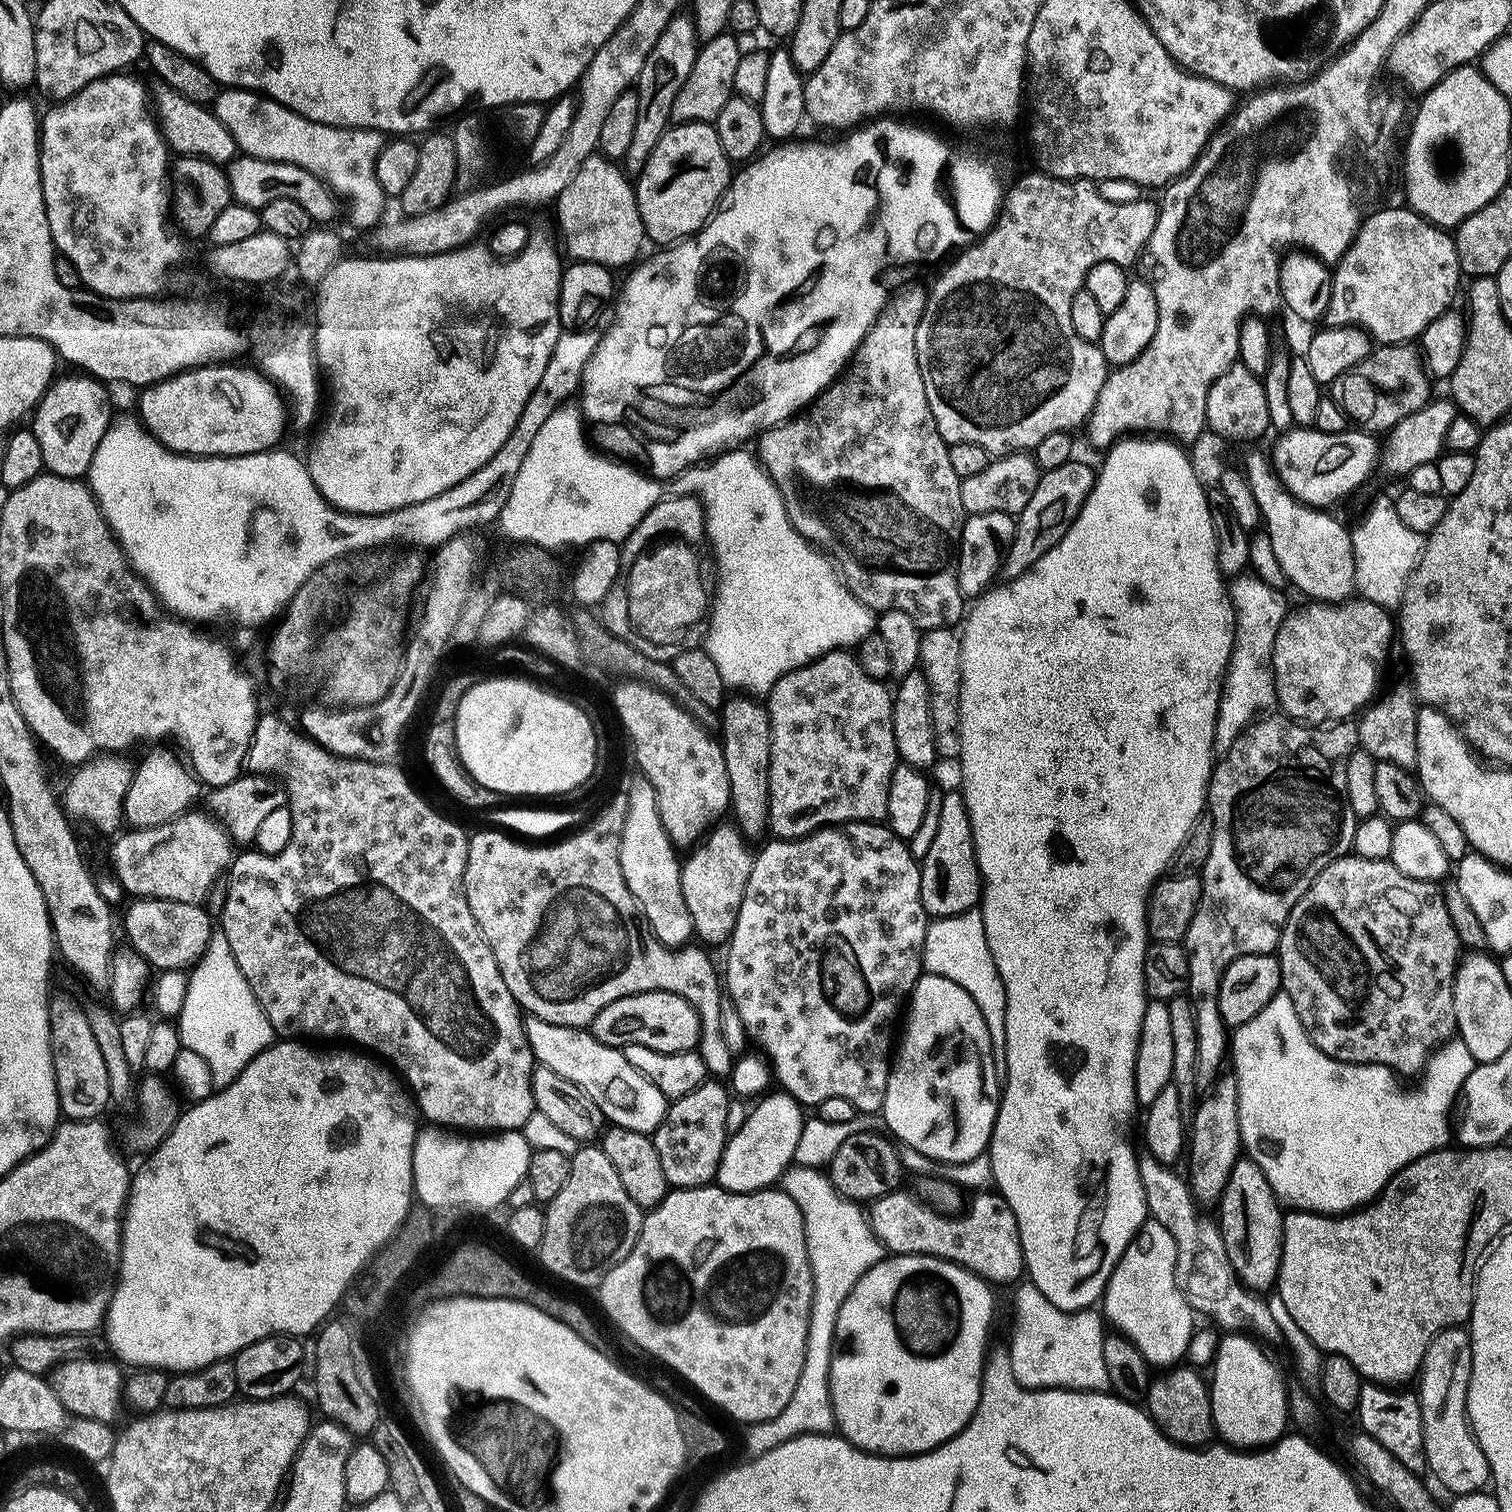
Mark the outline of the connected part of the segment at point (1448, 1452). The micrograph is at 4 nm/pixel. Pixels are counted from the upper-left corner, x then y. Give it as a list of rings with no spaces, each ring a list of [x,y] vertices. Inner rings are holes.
[[[1463,1327],[1450,1328],[1440,1336],[1434,1338],[1430,1350],[1424,1359],[1424,1366],[1418,1373],[1420,1388],[1418,1395],[1420,1405],[1424,1411],[1424,1437],[1426,1438],[1426,1458],[1428,1459],[1428,1472],[1436,1475],[1436,1480],[1452,1492],[1453,1497],[1483,1492],[1489,1487],[1492,1471],[1490,1462],[1477,1442],[1472,1432],[1472,1424],[1468,1421],[1467,1411],[1462,1410],[1462,1401],[1470,1390],[1470,1378],[1472,1377],[1472,1337]]]

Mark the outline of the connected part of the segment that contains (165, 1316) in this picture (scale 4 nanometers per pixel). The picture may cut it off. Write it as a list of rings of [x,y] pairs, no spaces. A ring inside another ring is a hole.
[[[276,1042],[276,1043],[273,1043],[273,1044],[272,1044],[272,1045],[271,1045],[271,1046],[269,1046],[269,1047],[267,1047],[267,1048],[265,1048],[265,1049],[264,1049],[264,1051],[262,1051],[262,1052],[259,1052],[259,1053],[258,1053],[258,1055],[257,1055],[257,1056],[256,1056],[256,1057],[255,1057],[255,1058],[253,1058],[253,1060],[252,1060],[252,1061],[251,1061],[251,1062],[250,1062],[250,1063],[249,1063],[249,1064],[248,1064],[248,1065],[247,1065],[247,1066],[246,1066],[246,1068],[245,1068],[245,1070],[244,1070],[244,1072],[243,1072],[243,1073],[241,1073],[241,1075],[240,1075],[240,1076],[239,1076],[239,1077],[237,1077],[237,1079],[236,1079],[236,1080],[235,1080],[235,1081],[233,1081],[233,1083],[232,1083],[232,1084],[231,1084],[231,1085],[229,1085],[229,1087],[228,1087],[228,1088],[222,1088],[222,1089],[219,1089],[219,1091],[217,1091],[217,1092],[216,1092],[216,1093],[215,1093],[215,1094],[213,1094],[213,1095],[212,1095],[212,1096],[211,1096],[211,1097],[209,1097],[209,1099],[208,1099],[208,1100],[201,1100],[201,1101],[199,1101],[199,1102],[196,1102],[196,1103],[193,1103],[193,1104],[192,1104],[192,1105],[191,1105],[191,1107],[192,1107],[192,1109],[190,1109],[190,1110],[189,1110],[189,1112],[188,1112],[188,1109],[187,1109],[187,1111],[185,1111],[185,1112],[184,1112],[184,1113],[183,1113],[183,1115],[181,1115],[181,1118],[180,1118],[180,1120],[179,1120],[179,1121],[178,1121],[178,1122],[177,1122],[177,1123],[176,1123],[176,1125],[175,1125],[175,1126],[174,1126],[174,1130],[173,1130],[173,1131],[172,1131],[172,1133],[171,1133],[171,1134],[169,1134],[169,1135],[168,1135],[168,1136],[167,1136],[167,1137],[166,1137],[166,1139],[164,1139],[164,1143],[163,1143],[163,1144],[161,1144],[161,1145],[160,1145],[160,1147],[159,1147],[159,1148],[157,1148],[157,1149],[156,1149],[156,1151],[155,1151],[155,1152],[153,1152],[153,1153],[151,1153],[151,1156],[150,1156],[150,1159],[149,1159],[149,1160],[152,1160],[152,1161],[150,1161],[150,1162],[149,1162],[149,1164],[148,1164],[148,1165],[146,1165],[146,1166],[145,1166],[145,1168],[144,1168],[144,1169],[142,1169],[142,1170],[141,1170],[141,1172],[140,1172],[140,1173],[139,1173],[139,1172],[138,1172],[138,1171],[137,1171],[137,1172],[136,1172],[136,1173],[135,1173],[135,1176],[134,1176],[134,1179],[133,1179],[133,1182],[132,1182],[132,1195],[131,1195],[131,1196],[129,1196],[129,1197],[128,1197],[128,1206],[127,1206],[127,1209],[126,1209],[126,1215],[125,1215],[125,1217],[124,1217],[124,1245],[123,1245],[123,1246],[122,1246],[122,1254],[123,1254],[123,1255],[124,1255],[124,1258],[123,1258],[123,1261],[122,1261],[122,1263],[121,1263],[121,1266],[120,1266],[120,1274],[119,1274],[119,1277],[118,1277],[118,1283],[117,1283],[117,1286],[116,1286],[116,1293],[115,1293],[115,1294],[114,1294],[114,1298],[113,1298],[113,1299],[112,1299],[112,1304],[111,1304],[111,1306],[110,1306],[110,1307],[109,1307],[109,1308],[108,1308],[108,1319],[107,1319],[107,1321],[106,1321],[106,1333],[107,1333],[107,1332],[108,1332],[108,1344],[109,1344],[109,1346],[110,1346],[110,1347],[112,1347],[112,1348],[113,1348],[113,1350],[114,1350],[114,1351],[116,1351],[116,1356],[117,1356],[117,1357],[116,1357],[116,1356],[115,1356],[115,1359],[116,1359],[116,1360],[117,1360],[117,1361],[119,1361],[119,1363],[120,1363],[120,1364],[121,1364],[121,1365],[124,1365],[124,1366],[127,1366],[127,1364],[129,1364],[129,1366],[130,1366],[130,1367],[132,1367],[132,1370],[155,1370],[155,1371],[158,1371],[158,1372],[162,1372],[162,1373],[165,1373],[165,1374],[179,1374],[179,1373],[181,1373],[181,1372],[197,1372],[197,1371],[198,1371],[198,1370],[202,1370],[202,1369],[203,1369],[203,1368],[205,1368],[205,1367],[206,1367],[206,1366],[210,1366],[210,1365],[211,1365],[211,1364],[213,1364],[213,1363],[214,1363],[214,1362],[218,1362],[218,1361],[219,1361],[219,1360],[232,1360],[232,1359],[233,1359],[233,1358],[235,1358],[235,1357],[237,1357],[237,1356],[239,1356],[239,1355],[241,1355],[241,1354],[243,1354],[243,1352],[245,1352],[245,1351],[246,1351],[246,1350],[247,1350],[247,1349],[248,1349],[248,1348],[249,1348],[249,1347],[250,1347],[250,1346],[254,1346],[254,1345],[255,1345],[255,1344],[257,1344],[257,1343],[258,1343],[258,1342],[262,1342],[262,1341],[263,1341],[263,1340],[269,1340],[269,1339],[270,1339],[270,1338],[271,1338],[271,1337],[272,1337],[272,1336],[286,1336],[286,1337],[289,1337],[289,1338],[304,1338],[304,1335],[306,1335],[306,1334],[307,1334],[307,1332],[308,1332],[308,1331],[310,1331],[310,1330],[311,1330],[311,1328],[315,1328],[315,1330],[316,1330],[316,1329],[319,1329],[319,1328],[320,1328],[320,1327],[321,1327],[321,1325],[323,1325],[323,1324],[324,1324],[324,1323],[325,1323],[325,1321],[327,1321],[327,1320],[328,1320],[328,1319],[329,1319],[329,1317],[331,1317],[331,1316],[332,1316],[332,1315],[330,1315],[330,1314],[331,1314],[331,1312],[332,1312],[332,1311],[334,1311],[334,1310],[336,1310],[336,1311],[337,1311],[337,1309],[339,1309],[339,1308],[340,1308],[340,1307],[341,1307],[341,1301],[342,1301],[342,1300],[343,1300],[343,1299],[344,1299],[344,1296],[345,1296],[345,1295],[346,1295],[346,1294],[347,1294],[347,1293],[348,1293],[348,1292],[349,1292],[349,1289],[350,1289],[350,1288],[352,1288],[352,1287],[353,1287],[353,1285],[355,1285],[355,1284],[356,1284],[356,1282],[357,1282],[357,1280],[358,1280],[358,1277],[359,1277],[359,1276],[360,1276],[360,1275],[361,1275],[361,1273],[363,1273],[363,1272],[364,1272],[364,1271],[365,1271],[365,1269],[367,1269],[367,1268],[368,1268],[368,1267],[369,1267],[369,1265],[370,1265],[370,1264],[372,1264],[372,1262],[373,1262],[373,1260],[374,1260],[374,1259],[375,1259],[375,1258],[376,1258],[376,1257],[377,1257],[377,1256],[379,1256],[379,1255],[380,1255],[380,1252],[381,1252],[381,1251],[383,1251],[383,1250],[384,1250],[384,1249],[385,1249],[385,1248],[386,1248],[386,1247],[387,1247],[387,1245],[388,1245],[388,1244],[389,1244],[389,1243],[391,1243],[391,1241],[392,1241],[392,1240],[394,1240],[394,1239],[395,1239],[395,1238],[396,1238],[396,1237],[397,1237],[397,1233],[398,1233],[398,1232],[399,1232],[399,1231],[400,1231],[400,1229],[401,1229],[401,1228],[402,1228],[402,1227],[403,1227],[403,1225],[404,1225],[404,1224],[405,1224],[405,1221],[406,1221],[406,1220],[408,1220],[408,1219],[409,1219],[409,1216],[410,1216],[410,1213],[408,1213],[408,1211],[410,1211],[410,1210],[411,1210],[411,1208],[412,1208],[412,1200],[413,1200],[413,1204],[414,1204],[414,1189],[415,1189],[415,1186],[416,1186],[416,1183],[415,1183],[415,1182],[414,1182],[414,1146],[415,1146],[415,1145],[416,1145],[416,1138],[417,1138],[417,1135],[418,1135],[418,1127],[417,1127],[417,1128],[416,1128],[416,1120],[417,1120],[417,1121],[418,1121],[418,1109],[417,1109],[417,1107],[416,1107],[416,1105],[415,1105],[415,1103],[414,1103],[414,1100],[413,1100],[413,1097],[412,1097],[412,1096],[411,1096],[411,1095],[409,1095],[409,1093],[408,1093],[408,1092],[407,1092],[407,1091],[406,1091],[406,1088],[405,1088],[405,1085],[404,1085],[404,1084],[403,1084],[403,1083],[402,1083],[402,1080],[401,1080],[401,1077],[400,1077],[400,1076],[399,1076],[399,1075],[397,1075],[397,1073],[396,1073],[396,1072],[395,1072],[395,1071],[393,1071],[393,1069],[392,1069],[392,1068],[391,1068],[391,1067],[388,1067],[388,1066],[385,1066],[385,1065],[384,1065],[384,1064],[383,1064],[383,1063],[380,1063],[380,1062],[377,1062],[377,1061],[376,1061],[376,1060],[375,1060],[375,1059],[373,1059],[373,1057],[372,1057],[372,1056],[371,1056],[371,1055],[368,1055],[368,1054],[361,1054],[361,1053],[360,1053],[360,1052],[359,1052],[359,1051],[356,1051],[356,1050],[348,1050],[348,1051],[352,1051],[352,1052],[328,1052],[328,1053],[324,1053],[324,1052],[315,1052],[315,1050],[314,1050],[314,1049],[312,1049],[312,1048],[307,1048],[307,1046],[306,1046],[306,1045],[304,1045],[304,1044],[307,1044],[307,1043],[304,1043],[304,1042]]]

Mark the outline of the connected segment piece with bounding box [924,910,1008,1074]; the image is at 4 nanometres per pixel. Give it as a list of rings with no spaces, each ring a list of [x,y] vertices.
[[[979,911],[967,912],[964,916],[955,916],[945,920],[933,919],[928,925],[926,946],[924,947],[924,967],[927,975],[941,976],[966,990],[970,998],[982,1010],[986,1026],[992,1039],[992,1057],[997,1072],[1004,1074],[1008,1070],[1008,1047],[1006,1046],[1006,986],[998,974],[998,966],[992,957],[988,945],[984,917]]]

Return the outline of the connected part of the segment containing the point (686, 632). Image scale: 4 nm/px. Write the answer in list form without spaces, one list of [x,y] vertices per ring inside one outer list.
[[[638,532],[638,536],[646,546],[633,562],[632,569],[628,568],[626,572],[627,619],[632,621],[635,631],[646,634],[646,638],[658,642],[658,646],[679,649],[689,643],[687,640],[691,638],[696,623],[703,618],[704,611],[706,616],[710,608],[710,593],[706,591],[702,576],[702,569],[706,566],[696,564],[696,559],[702,555],[701,549],[697,544],[690,544],[692,538],[680,538],[680,544],[672,546],[670,538],[657,538],[656,532]]]

